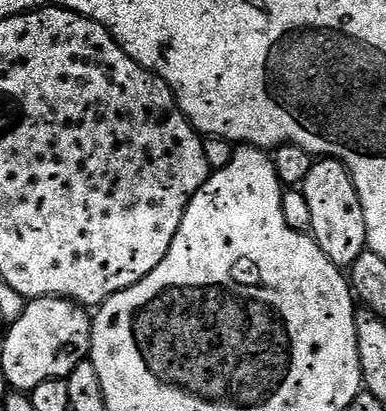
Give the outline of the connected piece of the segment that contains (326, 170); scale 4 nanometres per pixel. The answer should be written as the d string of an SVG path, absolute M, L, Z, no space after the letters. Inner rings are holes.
M316 160L313 171L309 171L309 176L303 180L301 192L305 195L305 203L309 203L309 212L313 214L310 236L315 238L321 251L325 251L325 255L334 265L350 267L357 255L361 255L367 249L367 220L365 211L361 211L361 199L357 195L357 187L353 183L350 171L343 166L342 161Z

